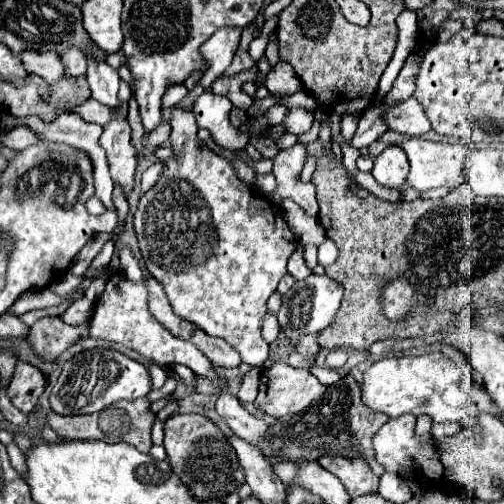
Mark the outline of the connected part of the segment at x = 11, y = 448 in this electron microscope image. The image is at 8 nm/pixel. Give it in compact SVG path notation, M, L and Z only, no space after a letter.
M16 443L8 445L8 455L10 455L10 463L18 473L24 473L24 453L18 449Z

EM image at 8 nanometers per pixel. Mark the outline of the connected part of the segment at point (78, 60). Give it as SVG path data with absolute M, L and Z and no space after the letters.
M68 49L68 53L64 53L62 57L68 73L72 75L82 75L82 69L86 69L86 57L82 53L76 53L76 49Z

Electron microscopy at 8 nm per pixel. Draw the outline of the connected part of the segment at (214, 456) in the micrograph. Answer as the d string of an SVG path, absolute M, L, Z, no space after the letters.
M172 415L164 421L164 449L172 471L188 487L190 495L198 501L220 499L238 491L244 483L244 471L238 463L238 457L224 437L224 433L204 415Z

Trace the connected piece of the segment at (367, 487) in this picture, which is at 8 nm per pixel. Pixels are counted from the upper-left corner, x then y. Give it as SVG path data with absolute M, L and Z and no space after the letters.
M322 455L318 457L318 463L334 473L346 487L350 497L366 495L366 493L378 493L378 475L372 473L368 463L360 457L348 459L340 455Z

